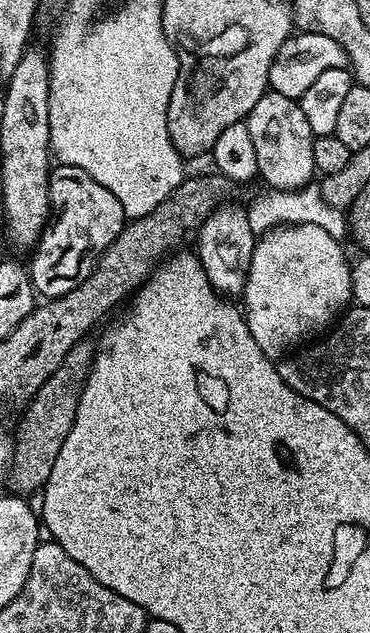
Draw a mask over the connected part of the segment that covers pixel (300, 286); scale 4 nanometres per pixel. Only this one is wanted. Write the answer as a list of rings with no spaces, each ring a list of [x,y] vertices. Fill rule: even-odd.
[[[305,223],[277,226],[256,241],[241,309],[257,348],[267,358],[278,360],[310,343],[348,309],[352,263],[343,255],[343,246],[323,228]]]

